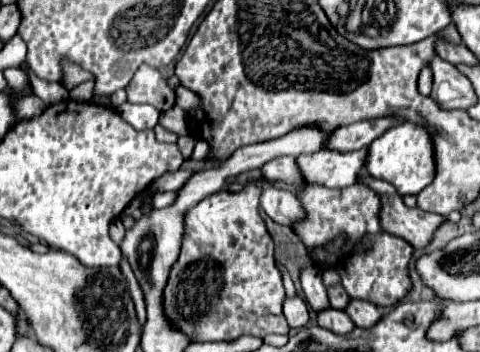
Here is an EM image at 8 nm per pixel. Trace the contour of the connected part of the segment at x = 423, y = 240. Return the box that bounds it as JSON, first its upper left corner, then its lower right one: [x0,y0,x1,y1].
[358,171,444,249]

